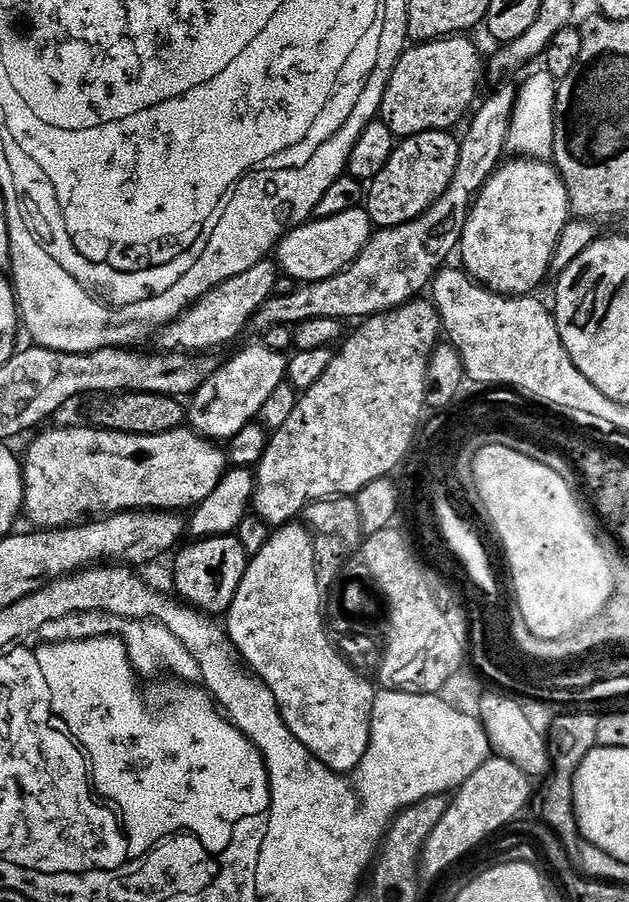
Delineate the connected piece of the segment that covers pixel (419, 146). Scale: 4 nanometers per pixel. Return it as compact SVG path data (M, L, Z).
M451 131L423 132L401 139L390 162L371 181L366 192L366 211L377 229L402 226L419 218L446 194L458 170L460 143Z

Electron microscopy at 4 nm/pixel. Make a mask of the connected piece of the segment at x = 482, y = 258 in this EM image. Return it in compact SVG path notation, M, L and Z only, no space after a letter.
M512 158L512 161L501 163L499 168L489 177L483 188L475 197L474 203L471 205L471 212L468 215L465 232L461 236L461 242L458 249L458 256L464 259L462 263L463 271L467 272L473 280L477 280L484 287L490 289L491 292L498 292L502 296L527 296L535 293L536 287L547 278L548 272L552 268L552 259L556 253L558 246L558 238L562 234L562 230L568 225L570 219L570 205L568 202L568 187L564 184L564 177L551 163L543 160L530 160L527 158Z

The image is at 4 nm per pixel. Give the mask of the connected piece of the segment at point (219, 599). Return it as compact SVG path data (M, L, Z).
M229 534L196 538L191 541L193 544L185 543L175 553L176 569L172 572L172 580L176 583L175 595L183 603L213 618L227 614L234 602L234 594L238 594L238 586L242 586L242 578L250 559L250 552L244 549L244 544L238 537L239 535Z

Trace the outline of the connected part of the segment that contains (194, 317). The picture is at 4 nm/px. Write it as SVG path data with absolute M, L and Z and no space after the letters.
M265 258L256 263L245 274L235 275L226 283L220 284L200 300L186 308L183 315L159 329L156 339L163 351L182 351L187 354L204 354L214 348L234 341L251 325L257 310L275 295L279 289L279 263L272 258Z

